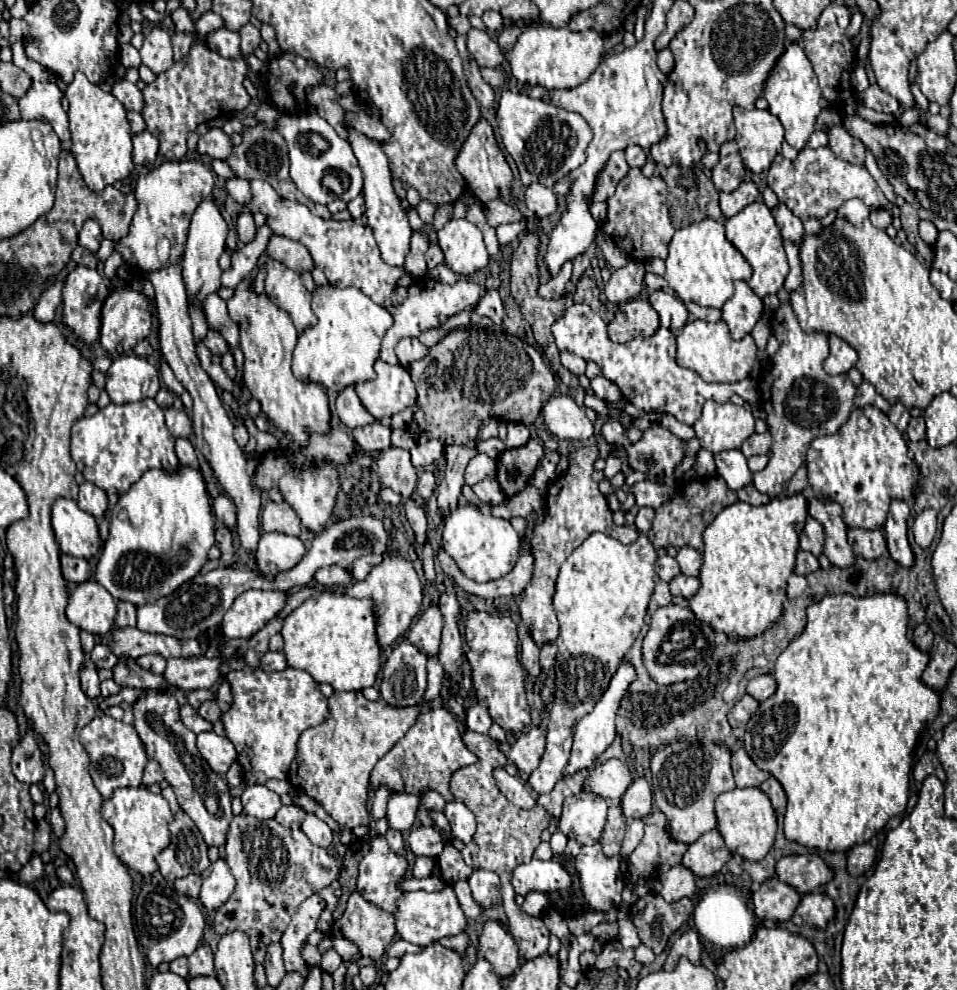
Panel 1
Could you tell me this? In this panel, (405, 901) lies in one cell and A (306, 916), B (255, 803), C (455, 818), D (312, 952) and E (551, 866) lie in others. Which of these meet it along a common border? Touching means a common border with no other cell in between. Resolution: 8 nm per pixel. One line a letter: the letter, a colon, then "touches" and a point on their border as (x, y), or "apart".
A: apart
B: apart
C: apart
D: apart
E: apart

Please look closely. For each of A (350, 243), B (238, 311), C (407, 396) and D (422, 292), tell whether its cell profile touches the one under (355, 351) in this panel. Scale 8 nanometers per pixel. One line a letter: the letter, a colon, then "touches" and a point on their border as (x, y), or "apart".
A: touches (362, 292)
B: touches (297, 375)
C: touches (371, 378)
D: touches (386, 331)

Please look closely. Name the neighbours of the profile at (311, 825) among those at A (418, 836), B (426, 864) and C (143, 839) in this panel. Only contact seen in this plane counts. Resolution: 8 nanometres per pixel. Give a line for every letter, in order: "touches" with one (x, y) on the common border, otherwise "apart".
A: apart
B: apart
C: apart

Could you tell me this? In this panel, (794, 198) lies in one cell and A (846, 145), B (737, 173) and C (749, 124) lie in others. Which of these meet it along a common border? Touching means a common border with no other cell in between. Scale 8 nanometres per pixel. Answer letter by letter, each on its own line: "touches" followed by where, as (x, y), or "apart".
A: touches (843, 158)
B: apart
C: touches (770, 163)

